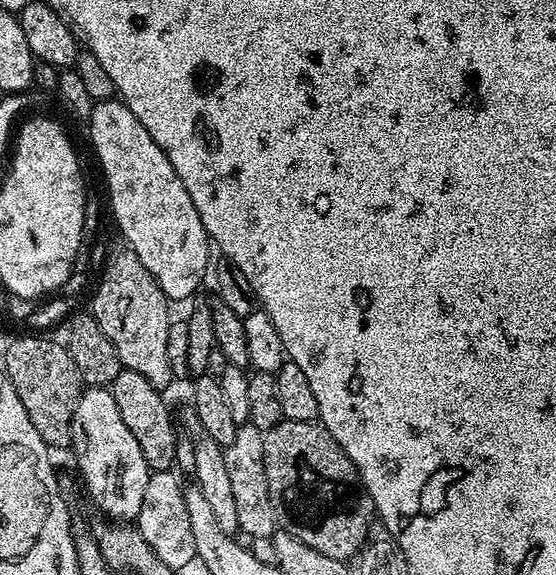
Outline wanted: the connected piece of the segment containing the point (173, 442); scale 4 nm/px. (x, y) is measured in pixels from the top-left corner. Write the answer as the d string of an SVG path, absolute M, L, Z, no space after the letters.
M120 367L117 378L110 384L113 402L117 402L117 411L125 426L129 426L129 434L137 438L137 446L141 446L141 454L145 454L145 462L151 472L168 471L175 463L177 450L177 434L175 424L171 421L171 412L163 401L164 393L154 388L145 378L145 374L137 374L137 370Z

